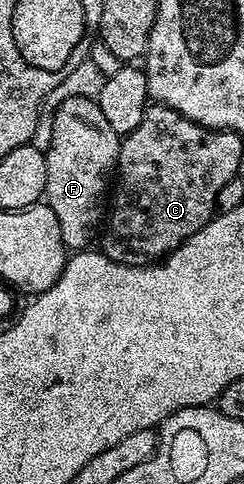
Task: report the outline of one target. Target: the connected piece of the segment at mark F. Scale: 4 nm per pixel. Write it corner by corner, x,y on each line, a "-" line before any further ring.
72,98
63,100
55,112
55,124
51,128
51,148
45,151
47,160
47,184
44,201
55,212
55,220
59,220
59,232
63,236
63,244
73,252
80,252
94,245
107,210
107,194
105,185
110,185
111,178
105,173
112,171
117,164
117,153
121,147
121,138
107,124
103,117
103,108
92,98

